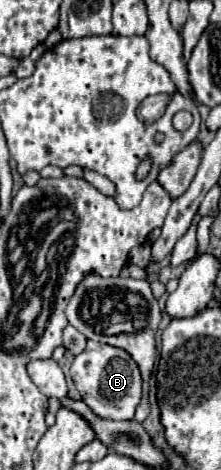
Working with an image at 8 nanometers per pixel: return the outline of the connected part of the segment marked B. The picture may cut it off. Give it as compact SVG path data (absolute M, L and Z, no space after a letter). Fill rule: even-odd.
M87 341L83 353L73 359L71 377L81 399L103 419L125 421L133 419L135 409L141 401L141 373L133 357L119 347L111 347L107 343Z

